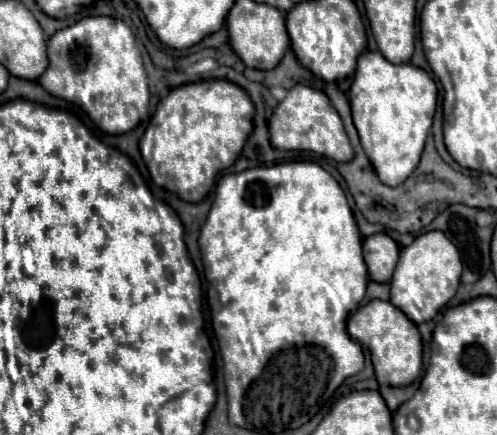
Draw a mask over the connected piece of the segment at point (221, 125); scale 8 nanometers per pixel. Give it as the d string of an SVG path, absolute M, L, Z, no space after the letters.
M204 80L174 88L156 108L140 152L154 184L184 202L202 202L220 170L234 164L252 132L254 104L250 96L228 80Z

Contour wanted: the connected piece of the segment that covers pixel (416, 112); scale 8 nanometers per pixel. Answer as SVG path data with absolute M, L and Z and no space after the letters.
M364 52L358 58L348 98L362 148L378 178L388 186L400 186L418 166L432 128L438 102L436 82L418 66L392 64L380 52Z

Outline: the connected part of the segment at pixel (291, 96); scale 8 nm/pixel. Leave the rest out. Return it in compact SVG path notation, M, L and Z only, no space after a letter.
M296 84L274 110L268 128L270 144L278 150L310 150L328 156L336 162L352 160L352 146L338 112L334 110L324 92L314 90L310 86Z

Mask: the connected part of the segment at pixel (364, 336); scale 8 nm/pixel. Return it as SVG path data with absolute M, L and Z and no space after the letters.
M372 300L362 306L348 320L348 334L370 350L370 360L374 364L376 380L386 386L408 386L412 384L422 368L422 340L414 322L410 322L404 312L394 304L384 300Z

